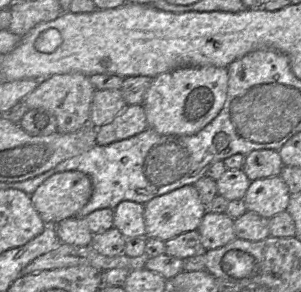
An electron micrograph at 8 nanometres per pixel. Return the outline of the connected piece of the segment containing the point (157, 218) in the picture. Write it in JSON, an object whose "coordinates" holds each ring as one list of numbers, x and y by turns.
{"coordinates":[[186,185,155,197,144,204,145,237,160,239,165,242,182,233,197,230,206,212,207,207,201,202,194,185]]}

